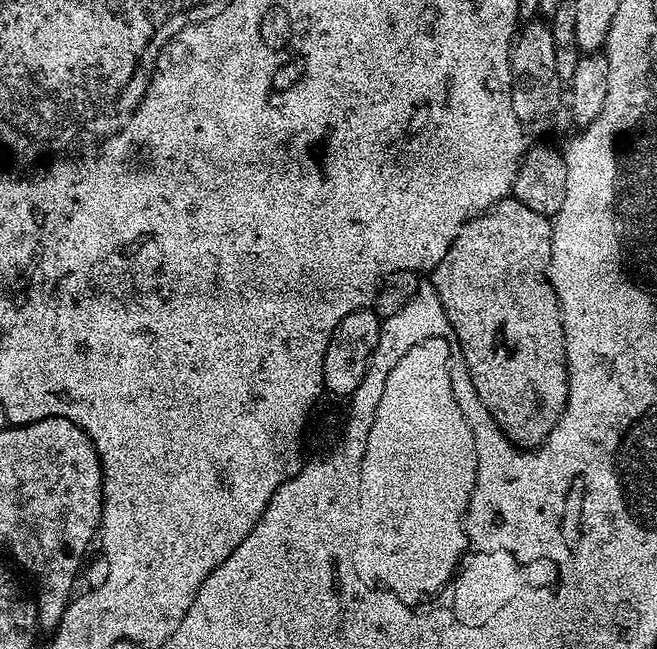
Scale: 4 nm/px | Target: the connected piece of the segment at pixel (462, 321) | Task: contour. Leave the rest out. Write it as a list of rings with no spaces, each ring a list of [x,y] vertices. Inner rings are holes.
[[[515,198],[499,200],[497,204],[487,208],[472,220],[467,220],[462,230],[454,238],[450,250],[446,250],[446,258],[438,262],[438,266],[430,273],[430,283],[436,287],[436,297],[442,302],[442,310],[454,330],[460,343],[462,358],[466,362],[466,370],[474,382],[474,390],[478,398],[492,415],[492,420],[504,432],[504,437],[517,448],[531,450],[540,447],[544,439],[554,430],[562,410],[566,406],[568,397],[568,363],[566,362],[566,342],[564,341],[564,327],[560,317],[560,303],[548,280],[548,263],[552,257],[552,220],[549,217],[537,214],[530,210],[530,206],[522,206]]]

